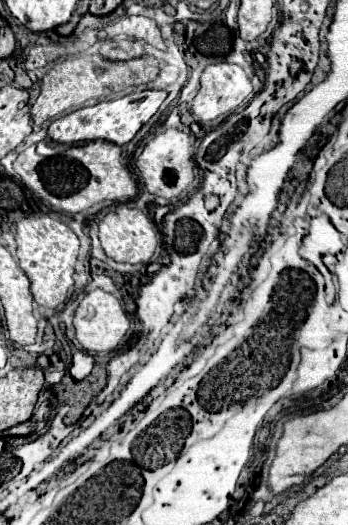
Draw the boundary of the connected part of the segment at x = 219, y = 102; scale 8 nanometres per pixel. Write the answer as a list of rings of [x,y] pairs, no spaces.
[[[208,65],[200,77],[200,91],[192,101],[192,117],[198,123],[212,121],[244,109],[252,97],[252,81],[240,65]]]

